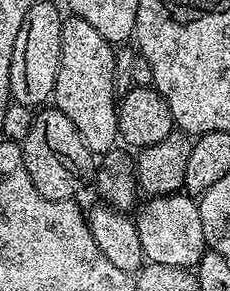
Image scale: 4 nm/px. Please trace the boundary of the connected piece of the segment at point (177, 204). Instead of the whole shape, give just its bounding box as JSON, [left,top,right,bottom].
[136,191,208,270]

